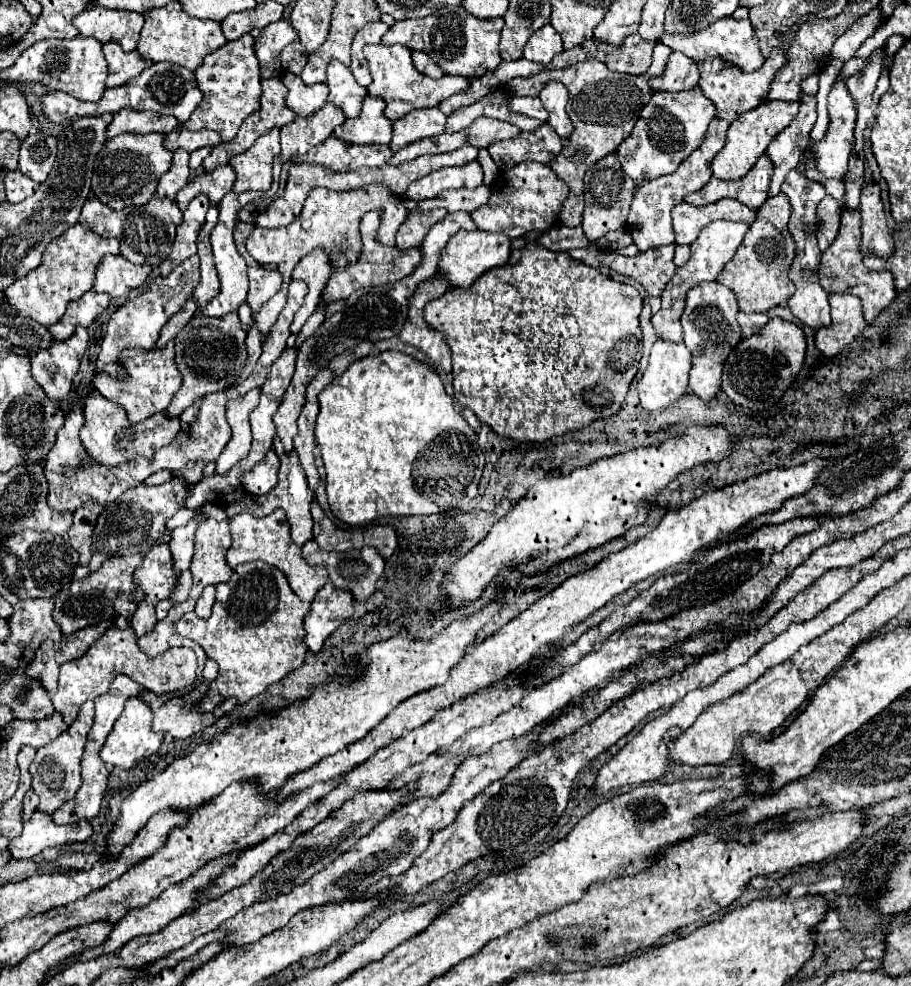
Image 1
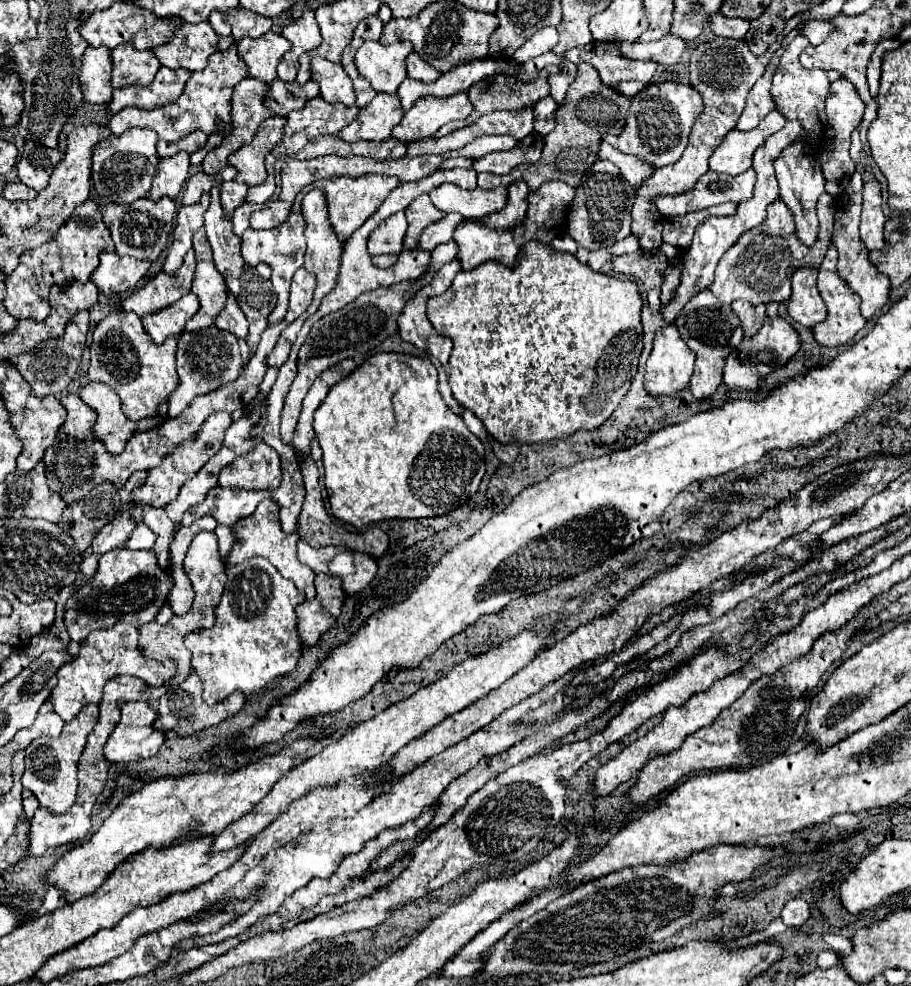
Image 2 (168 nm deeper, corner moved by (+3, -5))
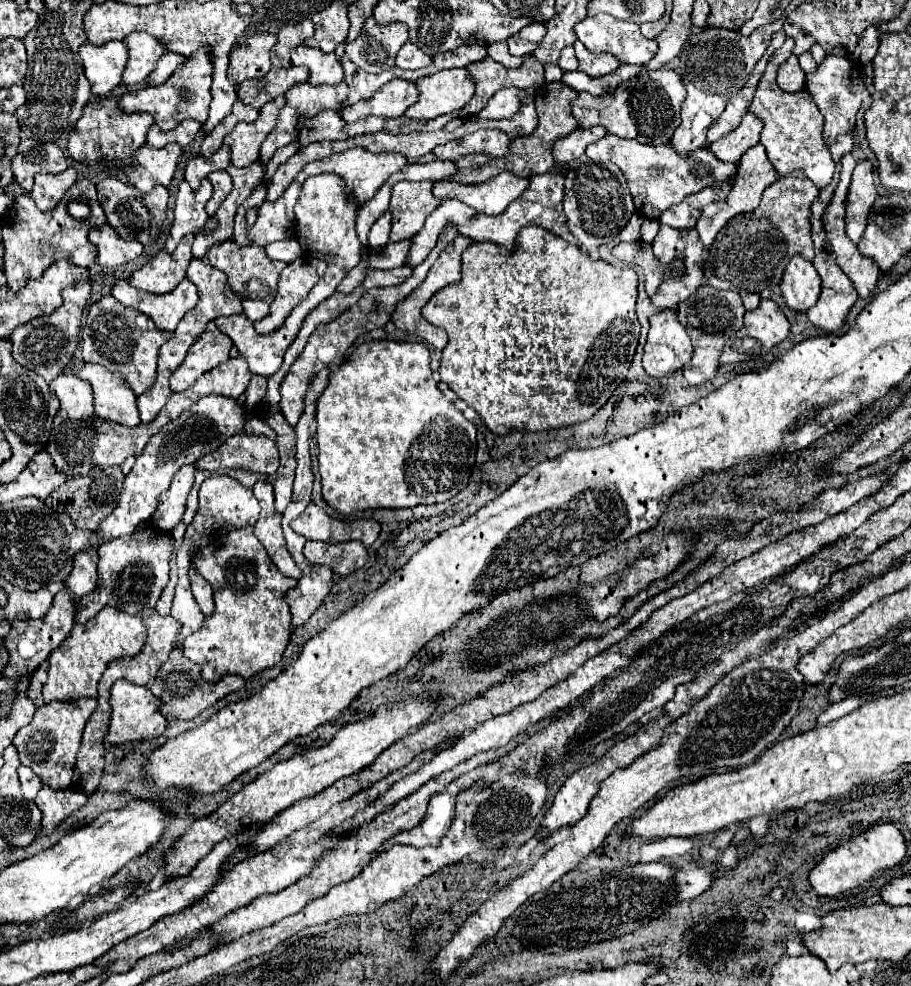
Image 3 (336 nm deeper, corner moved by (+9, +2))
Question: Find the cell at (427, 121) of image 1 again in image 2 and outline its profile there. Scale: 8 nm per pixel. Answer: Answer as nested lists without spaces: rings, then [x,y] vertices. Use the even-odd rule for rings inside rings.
[[[457,92],[447,98],[425,96],[415,102],[411,110],[405,112],[403,120],[393,128],[395,138],[399,140],[423,140],[433,136],[443,124],[453,120],[465,120],[473,112],[473,104],[467,92]]]

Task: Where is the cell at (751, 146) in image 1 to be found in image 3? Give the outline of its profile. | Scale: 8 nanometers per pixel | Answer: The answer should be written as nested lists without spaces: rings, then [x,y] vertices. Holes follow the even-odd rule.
[[[745,113],[741,125],[737,129],[733,129],[731,133],[727,133],[725,137],[721,137],[719,141],[711,143],[709,149],[723,163],[739,163],[741,155],[749,147],[759,143],[761,129],[763,129],[763,121],[757,119],[753,113]]]

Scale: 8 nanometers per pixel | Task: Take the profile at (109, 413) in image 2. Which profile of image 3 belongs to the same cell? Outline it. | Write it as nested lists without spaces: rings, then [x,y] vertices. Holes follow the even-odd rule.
[[[85,363],[77,375],[91,383],[95,397],[93,399],[95,413],[101,419],[121,423],[127,427],[135,427],[141,423],[135,393],[129,389],[123,377],[109,373],[101,365],[93,363]]]

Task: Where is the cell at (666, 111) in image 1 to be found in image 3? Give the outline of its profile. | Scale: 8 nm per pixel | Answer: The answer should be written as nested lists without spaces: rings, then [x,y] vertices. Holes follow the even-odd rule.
[[[671,69],[643,71],[633,79],[621,83],[613,93],[593,97],[589,93],[579,93],[573,101],[573,115],[579,119],[581,127],[601,125],[609,133],[621,139],[635,139],[643,145],[661,145],[669,143],[675,129],[681,123],[679,109],[685,99],[685,85],[681,77]]]

